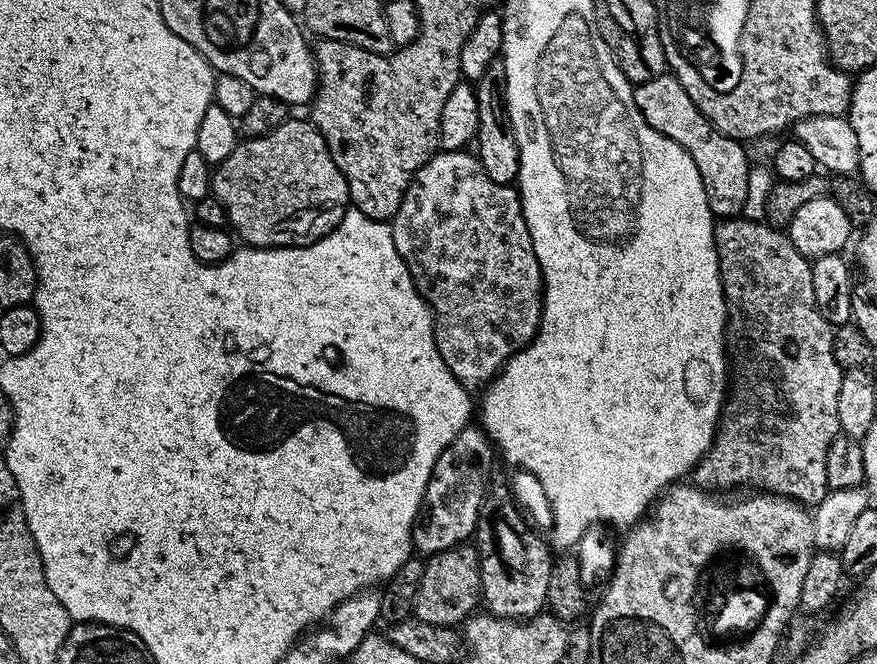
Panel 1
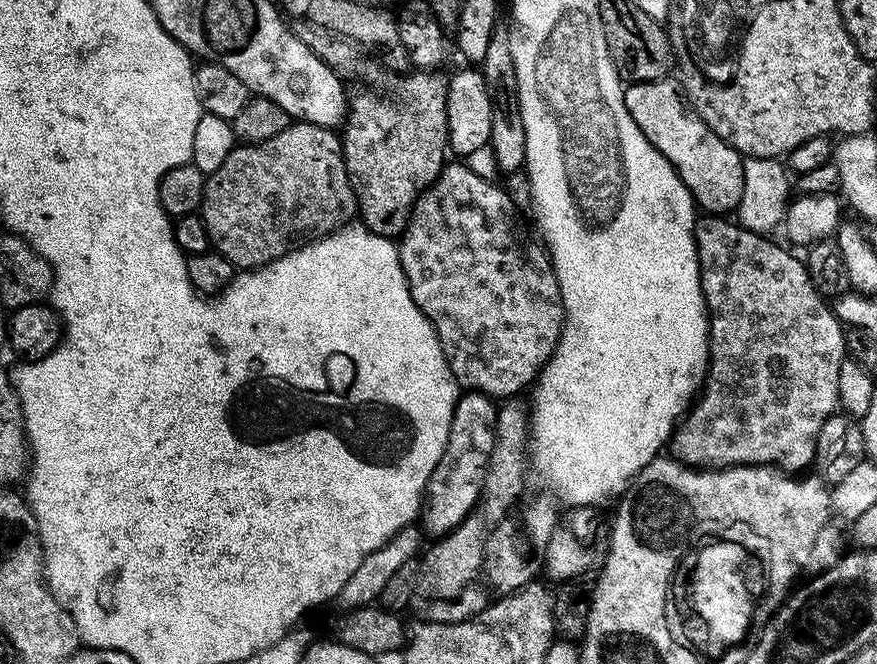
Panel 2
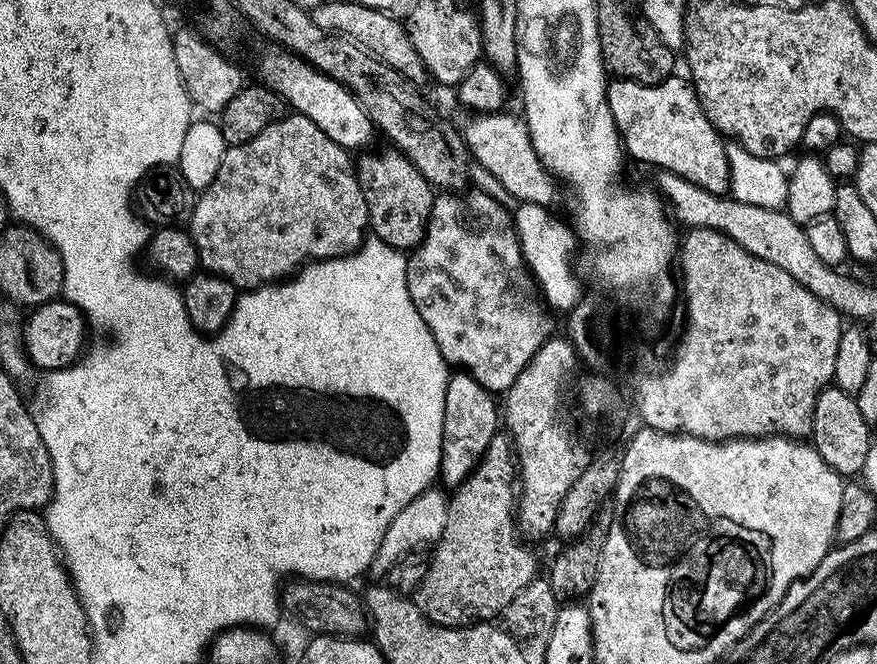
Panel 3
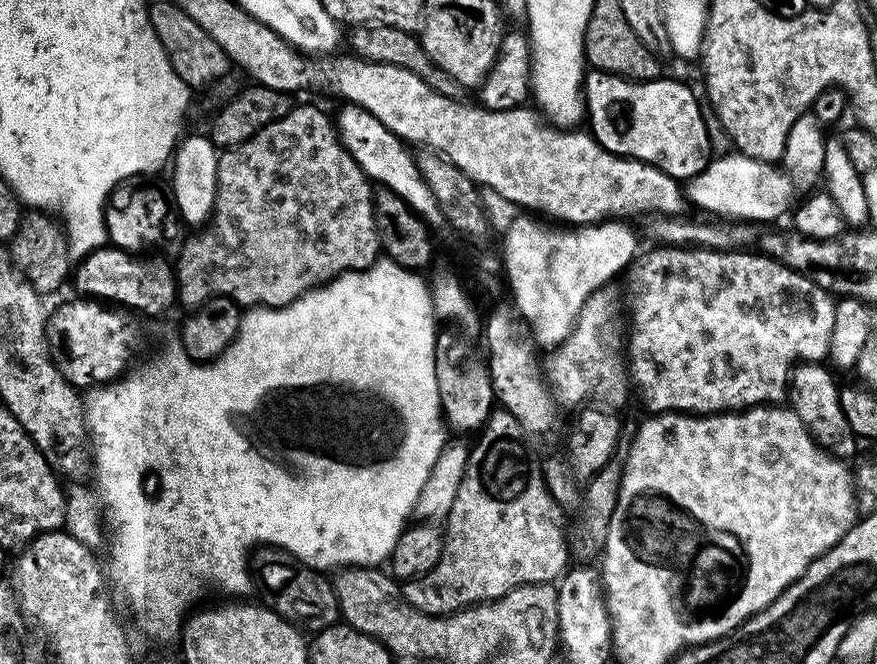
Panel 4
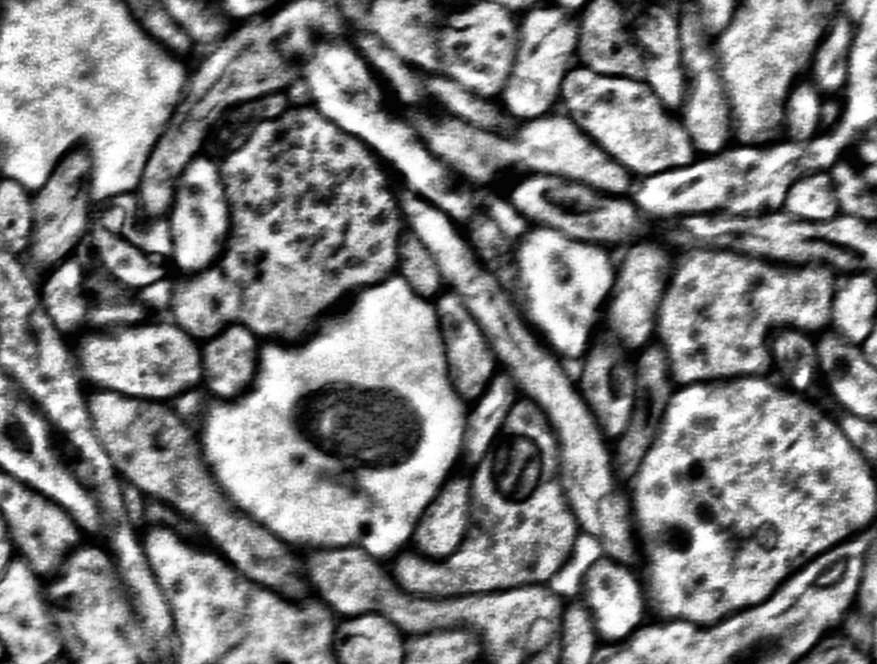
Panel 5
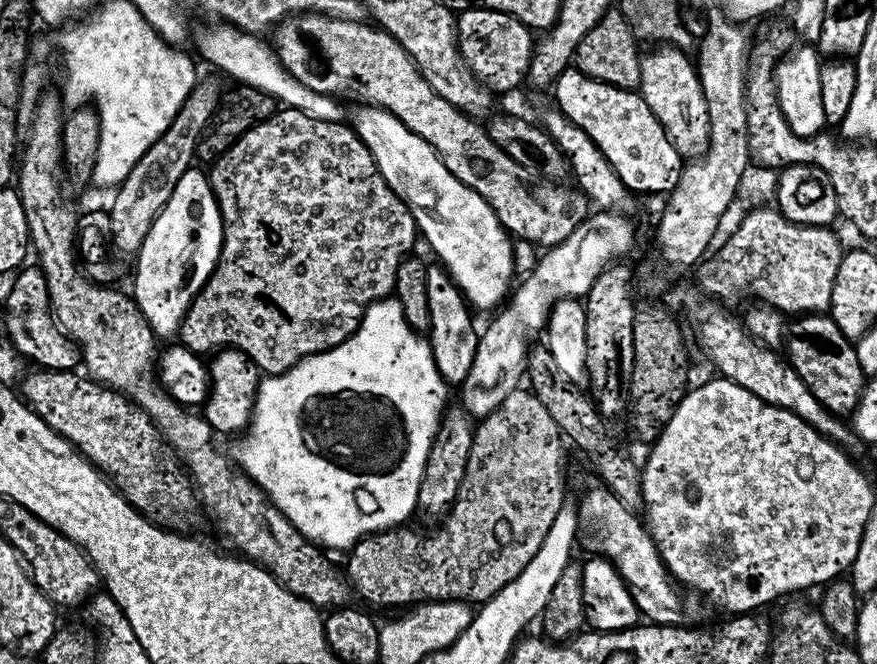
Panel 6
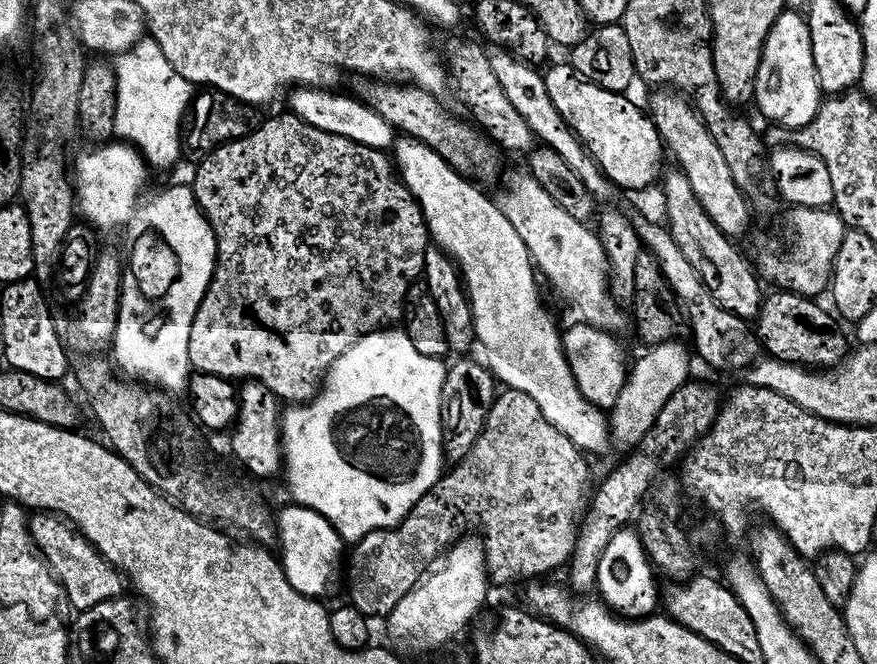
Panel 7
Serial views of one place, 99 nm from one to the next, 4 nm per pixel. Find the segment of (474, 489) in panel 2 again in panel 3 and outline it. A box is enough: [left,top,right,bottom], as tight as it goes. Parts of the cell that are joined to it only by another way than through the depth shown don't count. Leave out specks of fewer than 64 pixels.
[438,371,502,490]

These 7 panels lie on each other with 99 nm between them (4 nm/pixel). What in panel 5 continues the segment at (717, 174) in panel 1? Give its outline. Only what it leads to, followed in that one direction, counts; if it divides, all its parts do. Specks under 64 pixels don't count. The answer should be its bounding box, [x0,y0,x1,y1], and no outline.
[562,66,704,174]

